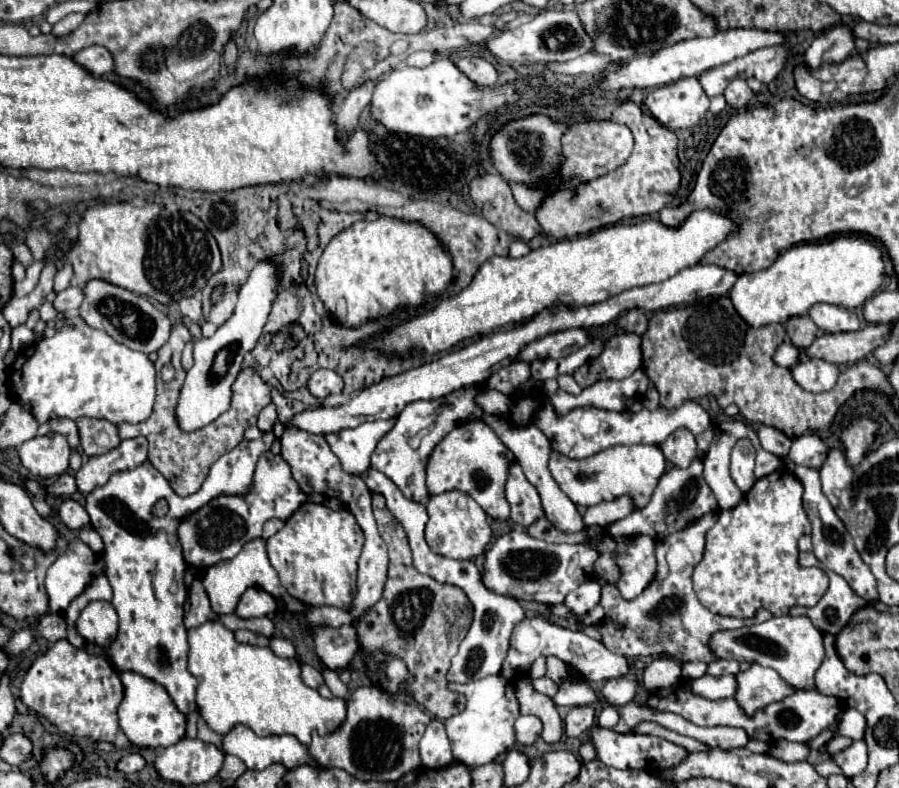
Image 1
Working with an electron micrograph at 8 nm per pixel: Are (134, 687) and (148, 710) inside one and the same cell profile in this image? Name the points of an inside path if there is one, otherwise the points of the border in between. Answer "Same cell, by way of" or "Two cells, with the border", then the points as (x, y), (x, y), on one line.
Same cell, by way of (143, 698)

